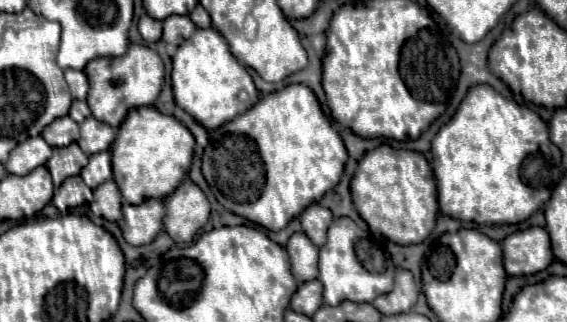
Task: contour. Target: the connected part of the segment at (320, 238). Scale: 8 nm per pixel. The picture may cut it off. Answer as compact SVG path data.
M319 203L309 205L309 209L305 209L305 213L301 213L303 231L317 247L321 247L327 241L327 229L329 229L331 221L333 221L331 211L321 207Z

